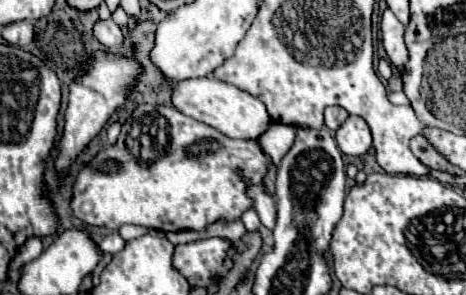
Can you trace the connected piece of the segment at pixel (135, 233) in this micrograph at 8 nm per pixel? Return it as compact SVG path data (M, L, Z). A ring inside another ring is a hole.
M127 224L127 226L121 226L119 228L119 234L123 240L133 240L133 238L139 238L145 234L145 228L141 226L133 226L133 224Z

